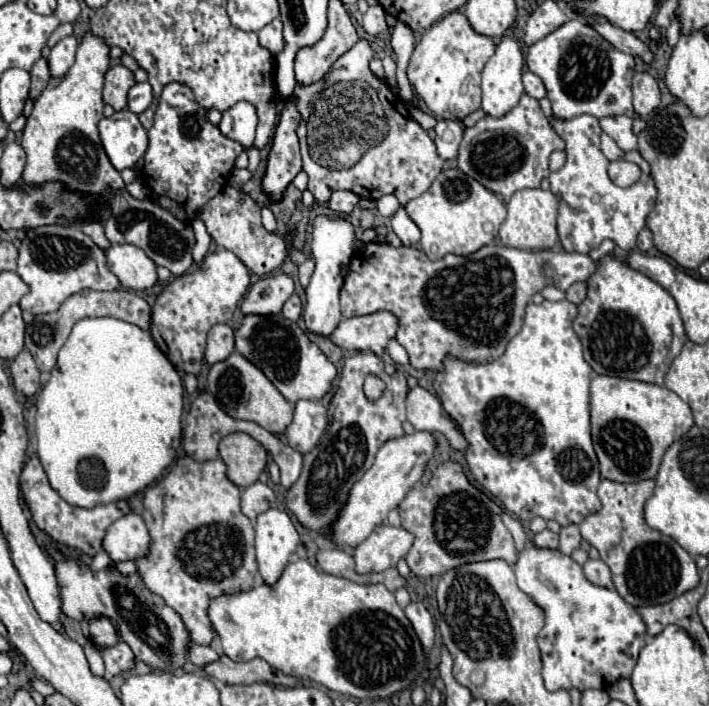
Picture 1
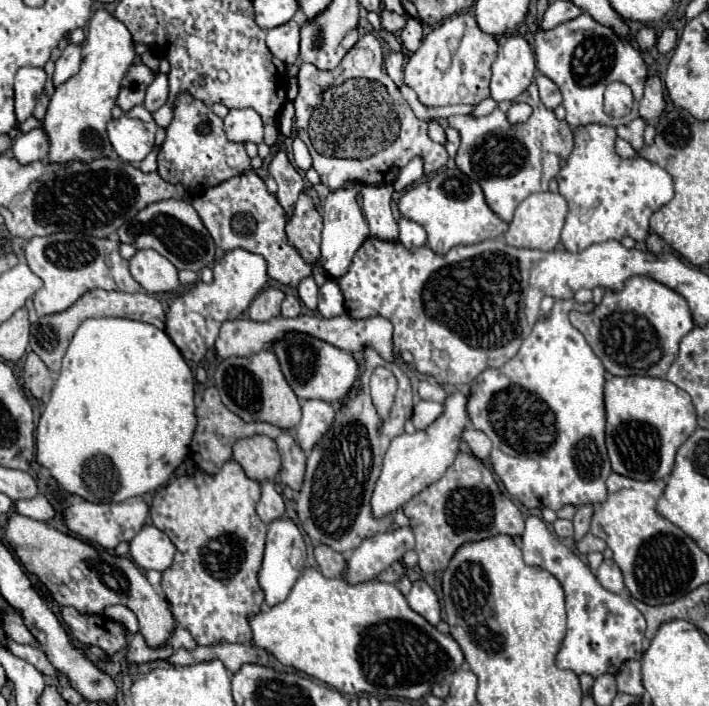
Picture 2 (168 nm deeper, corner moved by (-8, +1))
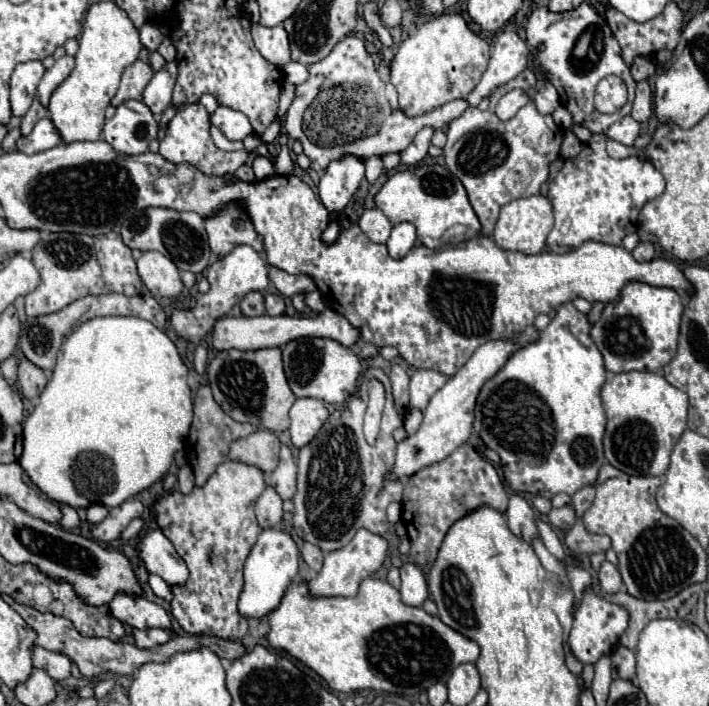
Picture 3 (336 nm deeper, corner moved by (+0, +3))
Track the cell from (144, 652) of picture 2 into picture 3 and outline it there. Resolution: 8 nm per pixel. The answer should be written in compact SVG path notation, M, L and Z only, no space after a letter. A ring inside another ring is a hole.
M135 629L133 635L135 635L135 641L137 641L137 647L141 647L141 649L153 649L153 647L157 647L161 643L167 643L177 633L173 629L145 629L145 631Z

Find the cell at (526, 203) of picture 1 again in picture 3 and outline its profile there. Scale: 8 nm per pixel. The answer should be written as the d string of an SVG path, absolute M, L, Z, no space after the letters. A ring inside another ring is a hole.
M543 195L523 197L523 199L511 201L509 205L505 205L501 209L499 221L493 231L493 239L501 249L521 251L525 255L535 255L535 253L543 251L551 227L553 227L553 207L551 207L549 199Z

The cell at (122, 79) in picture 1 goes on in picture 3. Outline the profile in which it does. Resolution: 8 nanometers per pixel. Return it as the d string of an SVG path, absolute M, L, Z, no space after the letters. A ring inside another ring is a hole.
M135 61L133 65L129 65L121 77L121 85L119 85L117 95L111 99L111 105L119 107L127 99L141 99L143 89L151 81L151 77L153 77L151 65L147 65L143 61Z

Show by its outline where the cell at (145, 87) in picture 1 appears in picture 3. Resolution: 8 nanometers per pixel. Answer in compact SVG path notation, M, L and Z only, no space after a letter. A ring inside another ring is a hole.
M171 61L163 69L159 69L153 75L153 79L149 81L149 85L143 93L143 103L155 115L161 115L171 105L171 93L173 93L175 79L177 79L177 63Z

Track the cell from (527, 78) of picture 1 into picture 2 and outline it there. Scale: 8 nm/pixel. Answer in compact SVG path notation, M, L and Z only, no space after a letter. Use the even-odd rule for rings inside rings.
M537 75L535 83L539 87L541 101L543 101L543 105L547 109L555 109L557 105L561 105L561 91L559 91L559 87L551 79L547 79L545 75Z

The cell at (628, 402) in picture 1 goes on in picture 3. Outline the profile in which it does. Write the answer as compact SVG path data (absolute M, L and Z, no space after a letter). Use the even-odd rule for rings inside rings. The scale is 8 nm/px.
M629 371L613 375L601 389L603 407L607 413L607 431L605 431L605 457L607 461L629 473L629 475L663 475L669 467L669 457L673 445L687 427L687 395L673 387L663 375L647 371Z

